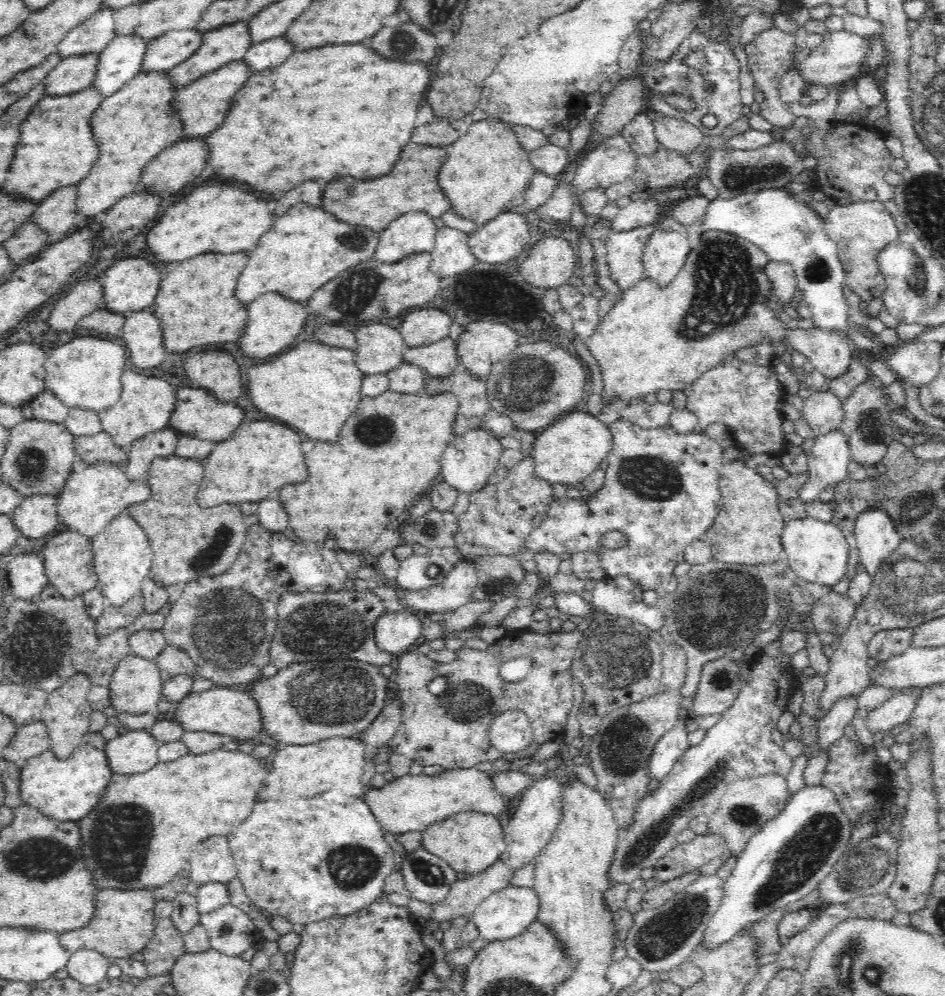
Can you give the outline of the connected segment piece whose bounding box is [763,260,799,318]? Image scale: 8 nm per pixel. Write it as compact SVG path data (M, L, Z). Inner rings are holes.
M768 261L763 266L764 274L771 282L772 292L782 302L783 310L791 318L799 318L794 308L790 308L790 300L797 291L797 280L793 266L784 261Z

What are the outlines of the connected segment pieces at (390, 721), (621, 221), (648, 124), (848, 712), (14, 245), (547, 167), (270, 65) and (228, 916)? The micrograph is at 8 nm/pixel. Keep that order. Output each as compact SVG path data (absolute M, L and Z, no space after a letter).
M396 696L386 704L373 726L358 736L359 741L365 746L366 759L374 758L386 744L389 744L402 724L399 698Z
M653 197L646 200L634 200L634 202L622 208L616 218L611 221L612 231L624 233L647 227L648 224L660 216L663 207Z
M638 113L631 119L630 124L626 124L621 135L636 154L651 155L659 147L654 123L648 114Z
M858 698L845 699L836 702L834 709L826 717L817 722L818 735L815 740L818 752L833 745L842 735L845 735L846 726L851 725L856 710Z
M25 221L16 234L1 244L8 255L12 269L29 262L45 248L48 235L38 230L36 224Z
M546 143L529 152L531 166L538 173L558 178L569 166L568 151L566 148Z
M283 35L262 44L250 46L244 53L243 61L251 74L258 74L280 66L293 52L293 48L287 44Z
M230 903L201 914L200 925L208 933L211 948L228 956L239 957L242 952L257 947L260 940L250 916Z

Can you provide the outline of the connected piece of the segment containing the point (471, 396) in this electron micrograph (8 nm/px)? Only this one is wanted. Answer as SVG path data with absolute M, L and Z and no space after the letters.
M461 361L454 372L444 378L425 375L423 392L430 396L449 393L455 397L455 419L451 426L452 436L459 436L466 434L469 430L481 428L483 416L491 410L487 383L471 376Z

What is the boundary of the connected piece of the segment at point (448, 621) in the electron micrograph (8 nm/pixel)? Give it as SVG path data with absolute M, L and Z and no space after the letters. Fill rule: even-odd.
M468 602L454 612L430 613L432 622L440 622L442 630L462 631L472 628L481 614L488 612L493 607L492 602Z

